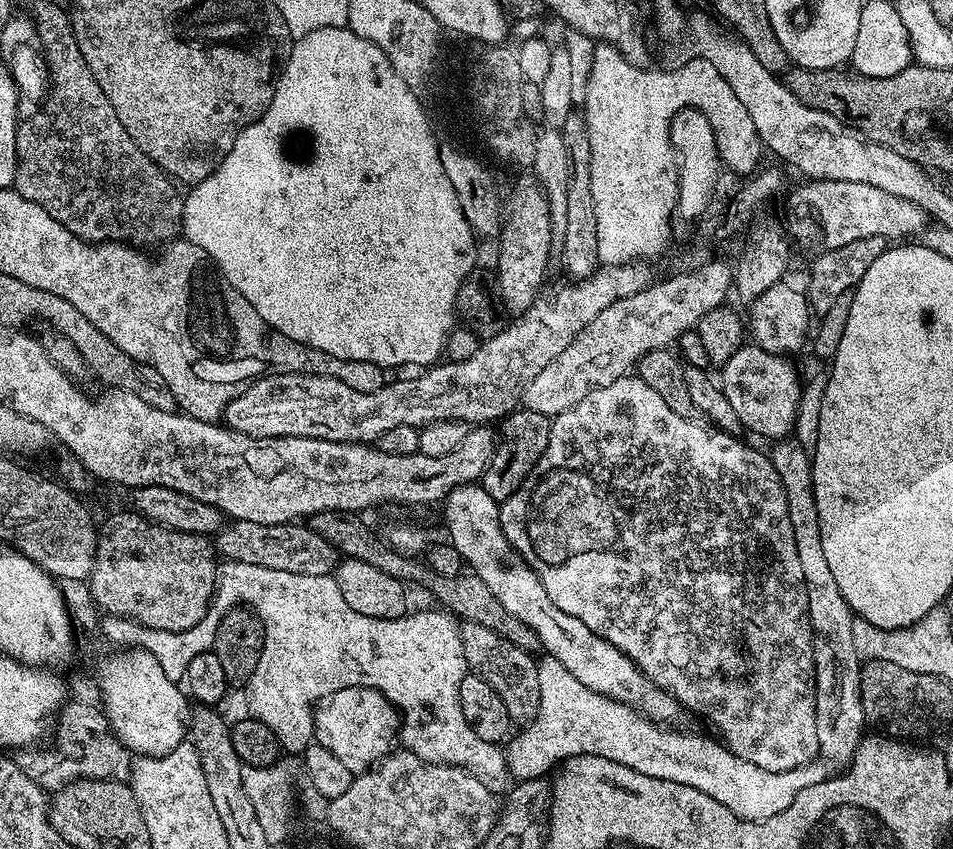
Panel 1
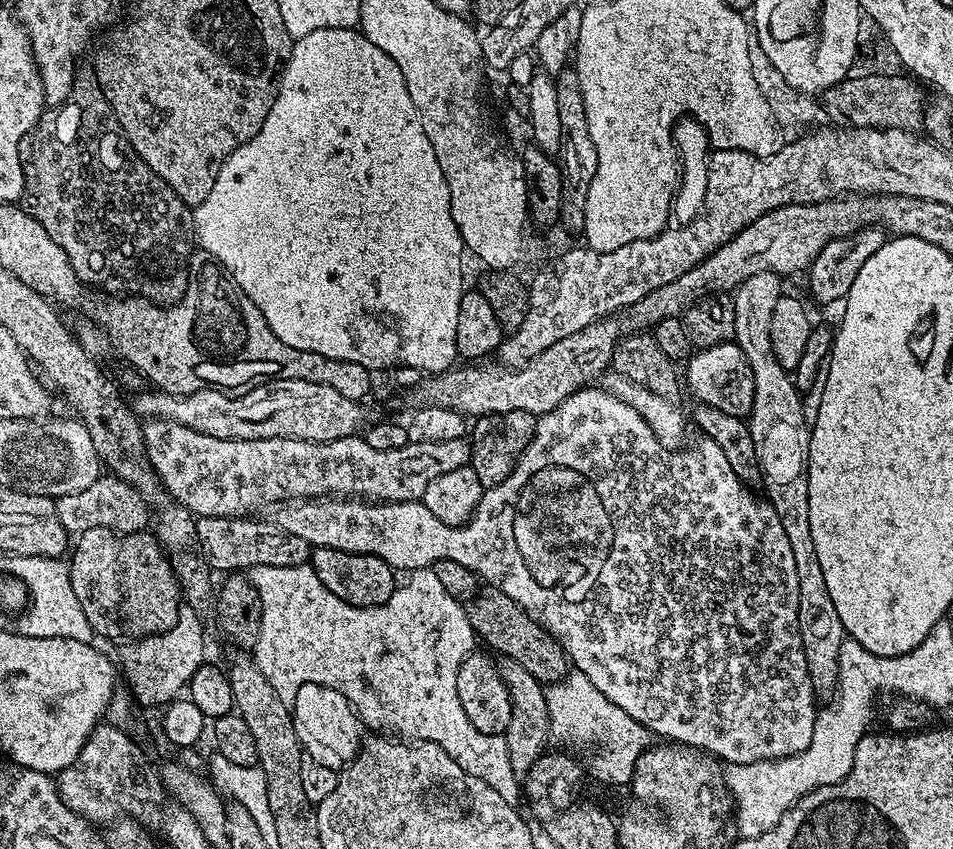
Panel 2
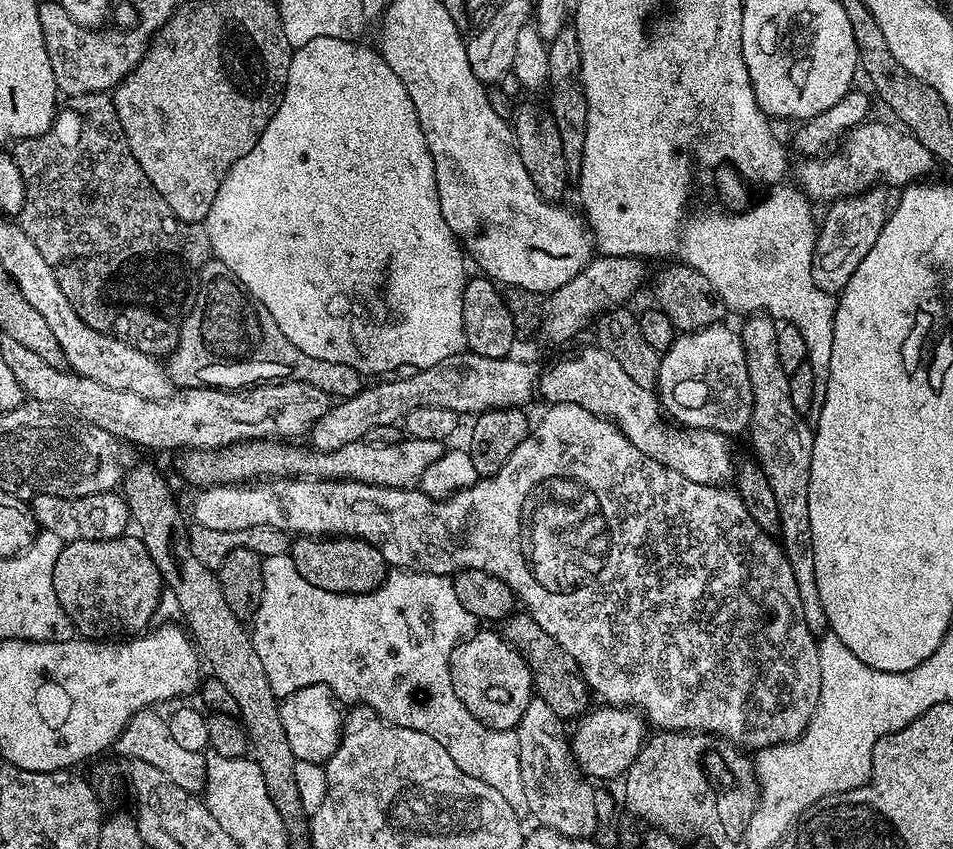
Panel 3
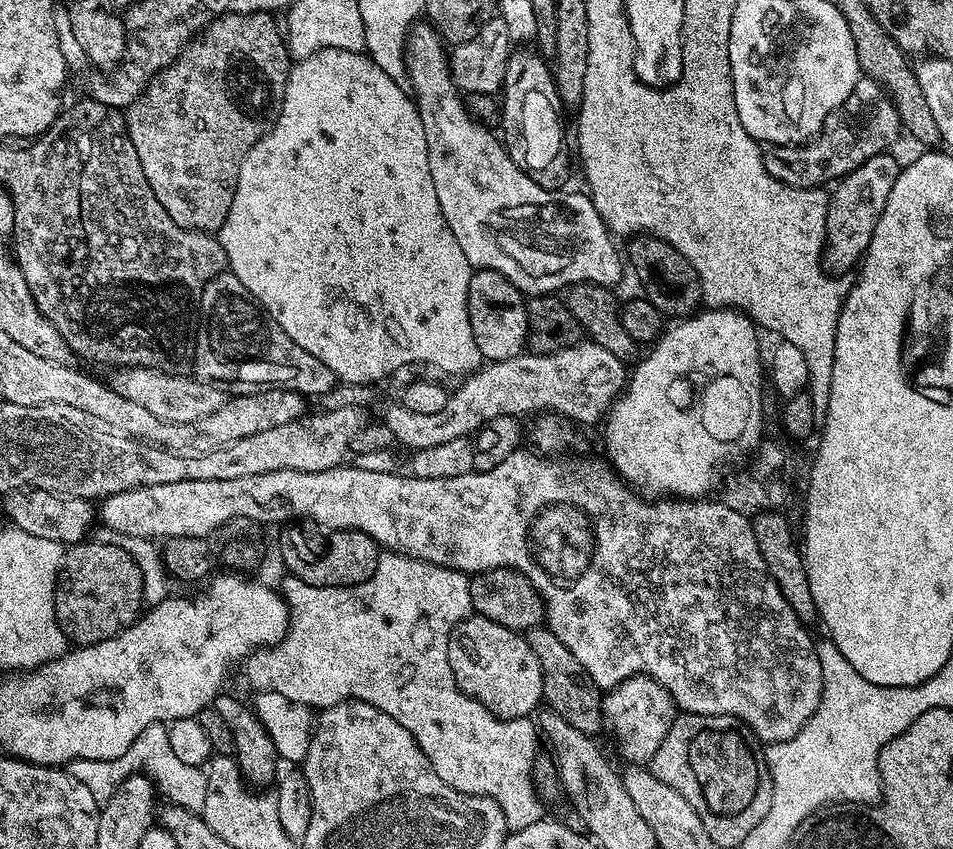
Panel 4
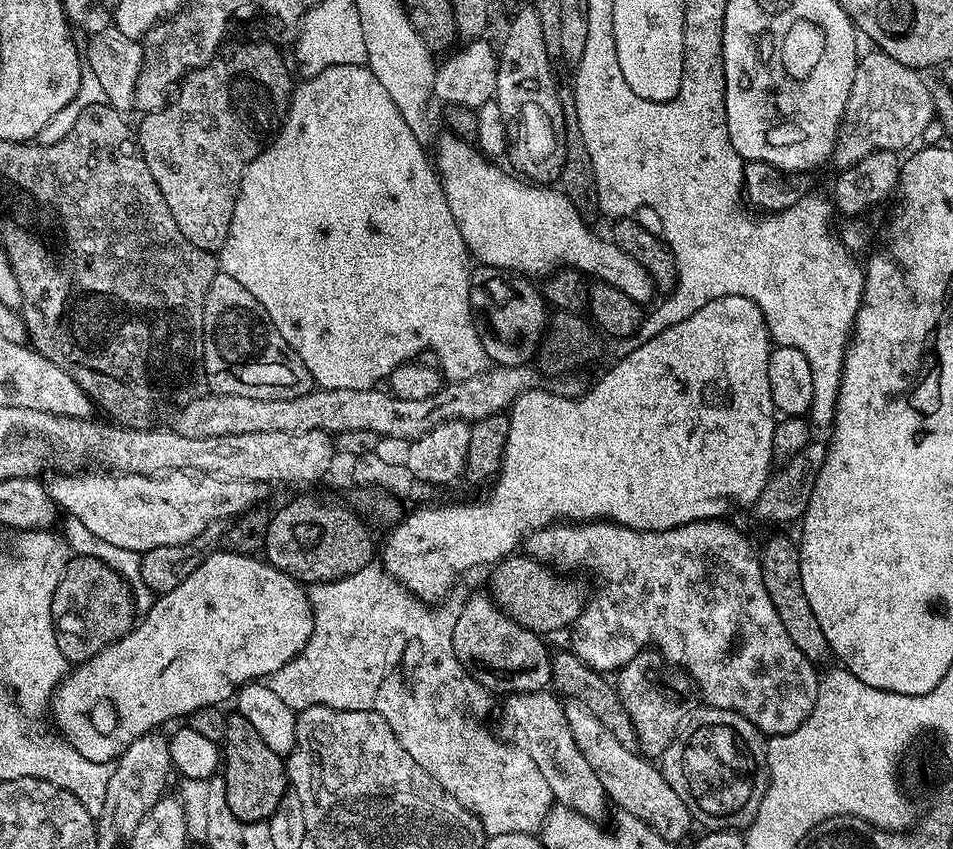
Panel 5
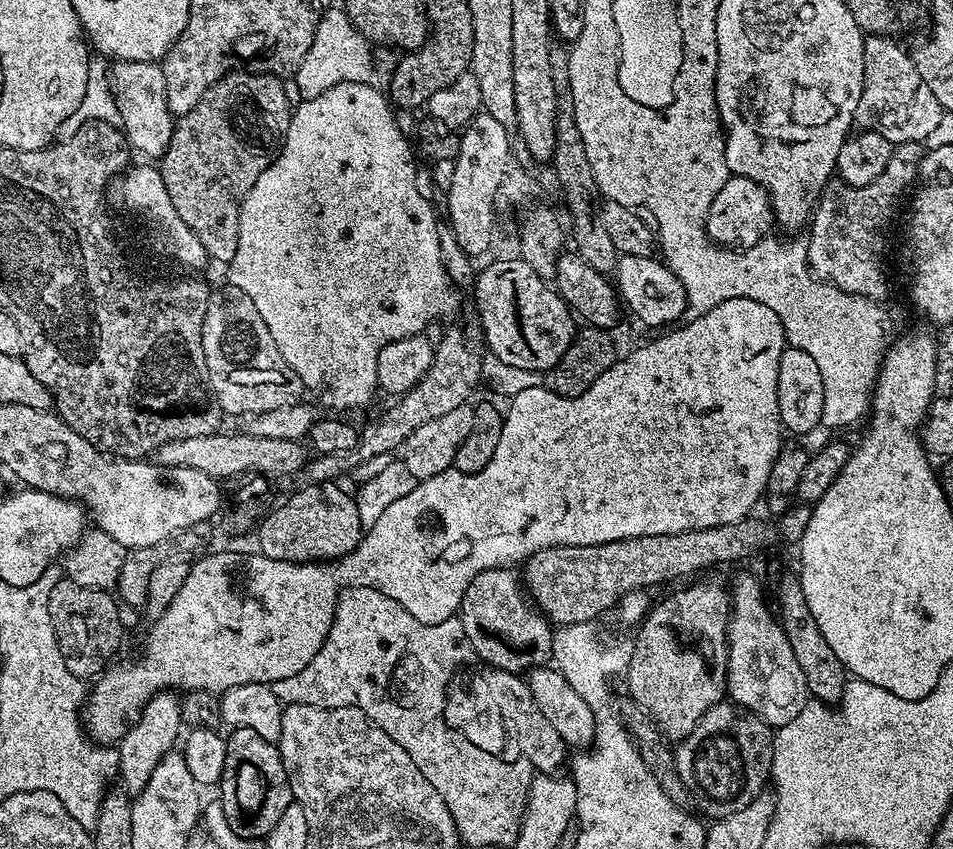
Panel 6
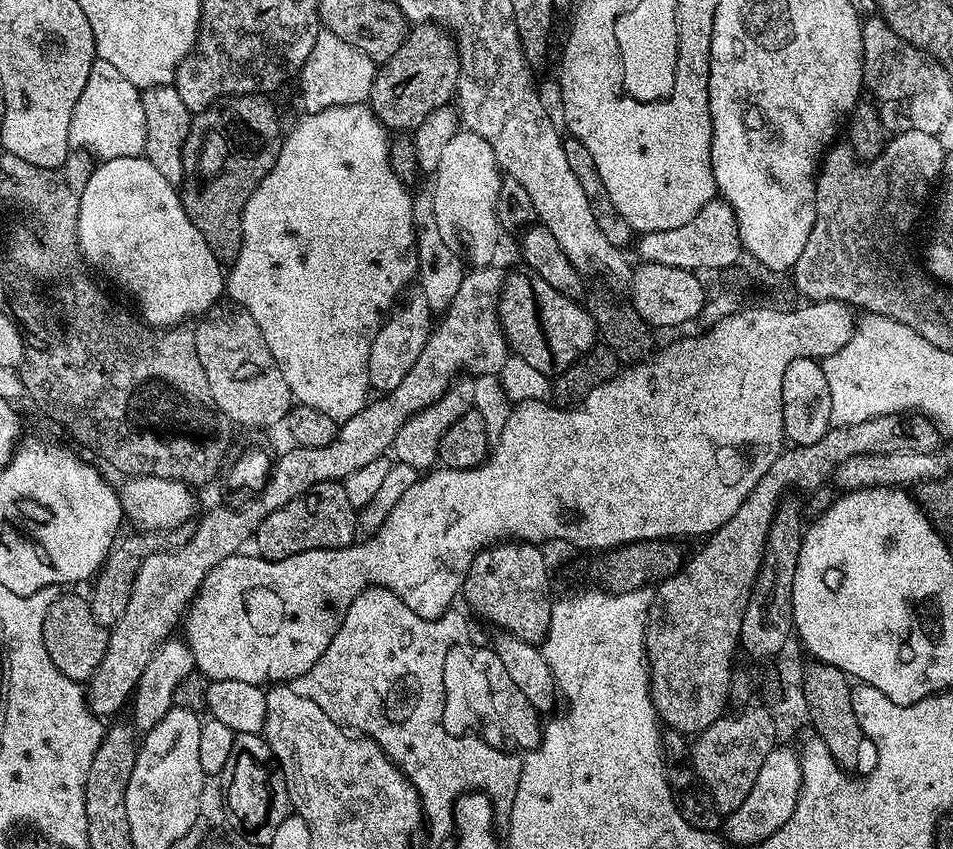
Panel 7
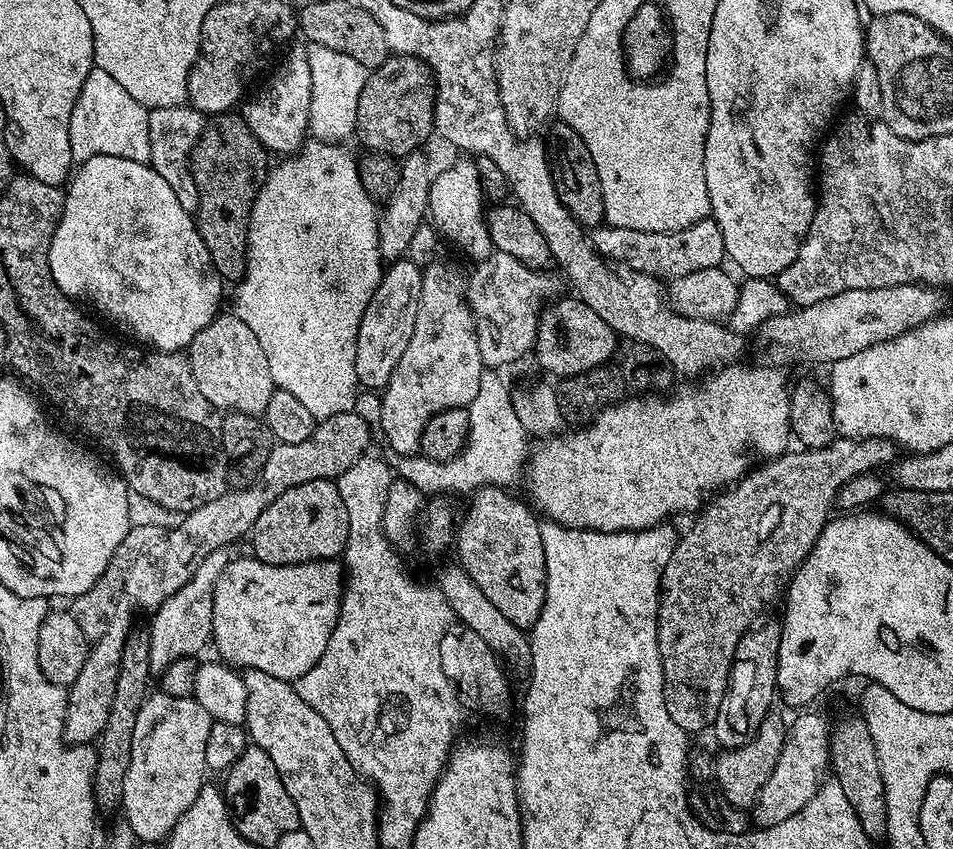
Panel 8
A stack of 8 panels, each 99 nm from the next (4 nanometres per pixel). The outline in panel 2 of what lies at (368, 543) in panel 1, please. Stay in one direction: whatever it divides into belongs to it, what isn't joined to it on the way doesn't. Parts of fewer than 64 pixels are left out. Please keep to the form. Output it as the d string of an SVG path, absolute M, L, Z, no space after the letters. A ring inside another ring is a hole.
M488 586L467 601L466 607L472 629L483 643L485 640L489 644L487 647L493 653L501 652L501 657L518 662L518 666L525 667L529 674L534 674L534 678L538 678L538 682L545 686L559 684L568 675L570 661L563 643L537 617L536 621L529 609L514 602L514 598L502 594L495 586Z

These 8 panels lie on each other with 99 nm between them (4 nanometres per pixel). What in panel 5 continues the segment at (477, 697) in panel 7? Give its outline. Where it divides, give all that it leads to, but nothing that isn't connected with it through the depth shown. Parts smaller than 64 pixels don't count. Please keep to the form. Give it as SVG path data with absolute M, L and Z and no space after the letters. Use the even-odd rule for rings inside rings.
M548 690L514 692L505 700L508 701L504 704L504 716L516 731L515 739L519 747L524 748L530 758L534 758L534 766L538 766L542 778L546 778L553 801L565 804L586 818L603 821L604 811L610 808L608 795L604 793L602 782L598 782L598 774L594 774L590 762L586 762L586 754L582 754L582 750L578 750L578 742L574 742L574 734L570 734L561 701Z

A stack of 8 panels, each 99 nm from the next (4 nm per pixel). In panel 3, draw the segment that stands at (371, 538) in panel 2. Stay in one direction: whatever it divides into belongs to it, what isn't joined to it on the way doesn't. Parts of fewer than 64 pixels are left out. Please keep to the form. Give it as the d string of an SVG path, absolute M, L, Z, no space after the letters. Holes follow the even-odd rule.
M554 404L547 410L549 412L537 424L535 421L534 427L529 431L528 437L520 443L518 450L514 450L514 454L510 454L510 458L506 462L506 466L502 466L502 470L498 470L493 476L485 476L477 480L474 486L462 488L459 492L455 492L453 496L447 496L444 500L432 500L426 493L419 490L387 488L386 486L363 484L354 480L309 480L307 478L257 480L247 484L218 484L215 488L199 489L195 493L197 496L192 500L193 517L191 516L191 519L193 521L196 519L195 523L206 530L233 532L234 530L246 530L254 526L274 526L283 532L301 536L353 536L373 544L382 554L382 558L386 558L388 565L396 570L429 572L435 576L446 577L451 577L464 568L484 570L486 573L500 578L513 592L515 599L523 605L528 615L534 618L534 622L538 622L538 626L542 626L542 630L546 630L546 634L550 634L550 638L554 638L554 642L558 642L558 646L562 646L562 650L566 650L566 654L570 654L570 658L574 658L574 662L578 662L580 672L583 674L589 689L595 695L597 692L604 699L601 701L607 702L612 706L631 706L633 709L639 710L646 717L647 723L651 727L653 724L653 729L665 732L711 732L714 736L722 736L725 740L731 740L733 744L745 750L769 748L775 744L788 744L792 740L799 738L806 730L806 726L818 706L822 674L818 666L818 650L816 649L818 640L813 632L808 629L806 622L802 618L802 602L798 598L798 582L794 578L794 570L790 570L790 562L786 558L783 547L778 543L777 537L773 533L762 530L762 526L758 526L758 522L754 522L754 518L750 518L750 513L746 511L746 506L742 506L742 498L731 487L690 482L690 478L686 478L658 462L654 462L654 458L642 454L642 450L638 450L638 446L634 446L634 442L630 442L630 438L626 438L620 433L620 427L607 420L604 416L590 414L590 410L582 410L582 406L574 406L573 404Z

